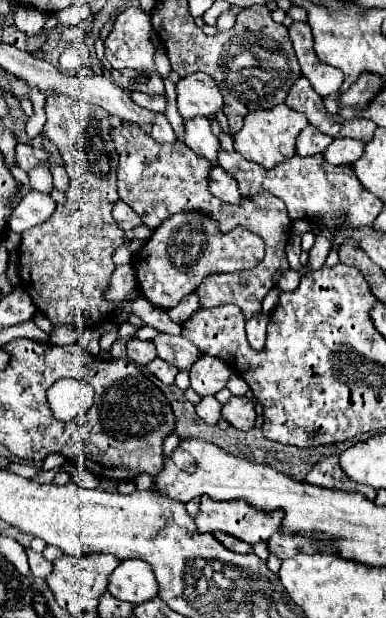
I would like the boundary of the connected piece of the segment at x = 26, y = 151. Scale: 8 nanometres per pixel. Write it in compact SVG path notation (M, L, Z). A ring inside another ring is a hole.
M16 144L16 162L22 170L32 170L40 162L48 162L48 154L42 148L32 148L26 144Z

